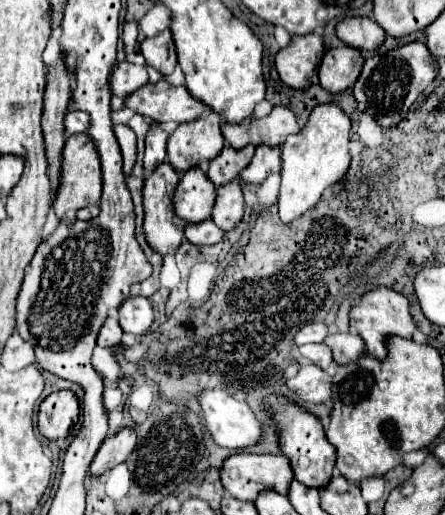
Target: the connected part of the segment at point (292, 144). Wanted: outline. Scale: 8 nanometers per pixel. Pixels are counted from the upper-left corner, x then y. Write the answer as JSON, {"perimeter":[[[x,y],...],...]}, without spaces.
{"perimeter":[[[335,104],[315,106],[307,124],[299,130],[299,134],[287,136],[285,144],[281,146],[283,178],[279,190],[279,218],[283,222],[291,222],[309,208],[313,208],[321,198],[323,190],[333,186],[345,176],[351,162],[349,140],[351,140],[351,118]]]}

